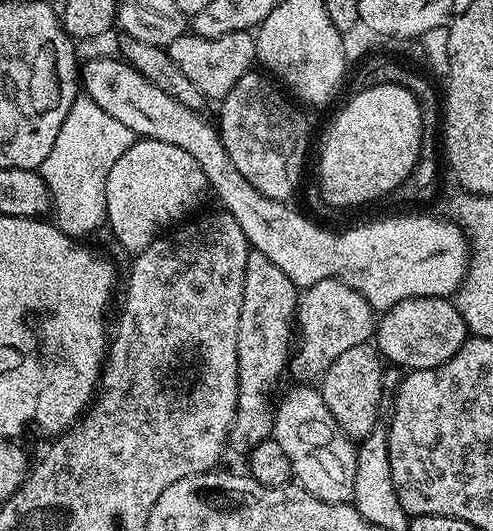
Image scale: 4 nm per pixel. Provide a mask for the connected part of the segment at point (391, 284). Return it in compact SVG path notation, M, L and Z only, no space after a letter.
M122 57L91 58L81 66L81 90L86 97L98 104L109 116L121 120L125 128L129 128L140 139L152 138L165 144L177 144L177 148L185 148L197 164L201 164L201 172L205 172L205 180L210 193L219 197L219 202L226 213L241 224L241 232L245 232L247 244L251 250L261 252L293 280L296 288L306 288L321 280L336 278L353 288L370 304L376 312L384 312L400 304L403 300L415 297L441 297L454 295L467 275L469 261L469 243L466 233L453 220L446 217L434 218L431 214L403 214L400 218L383 218L380 222L367 222L364 226L355 226L352 230L343 230L338 234L335 230L322 230L311 218L298 214L286 201L269 198L253 188L237 168L233 168L233 160L224 151L224 144L219 139L218 129L211 126L202 117L202 113L185 108L173 96L161 92L157 84L149 84L141 72L137 72Z

